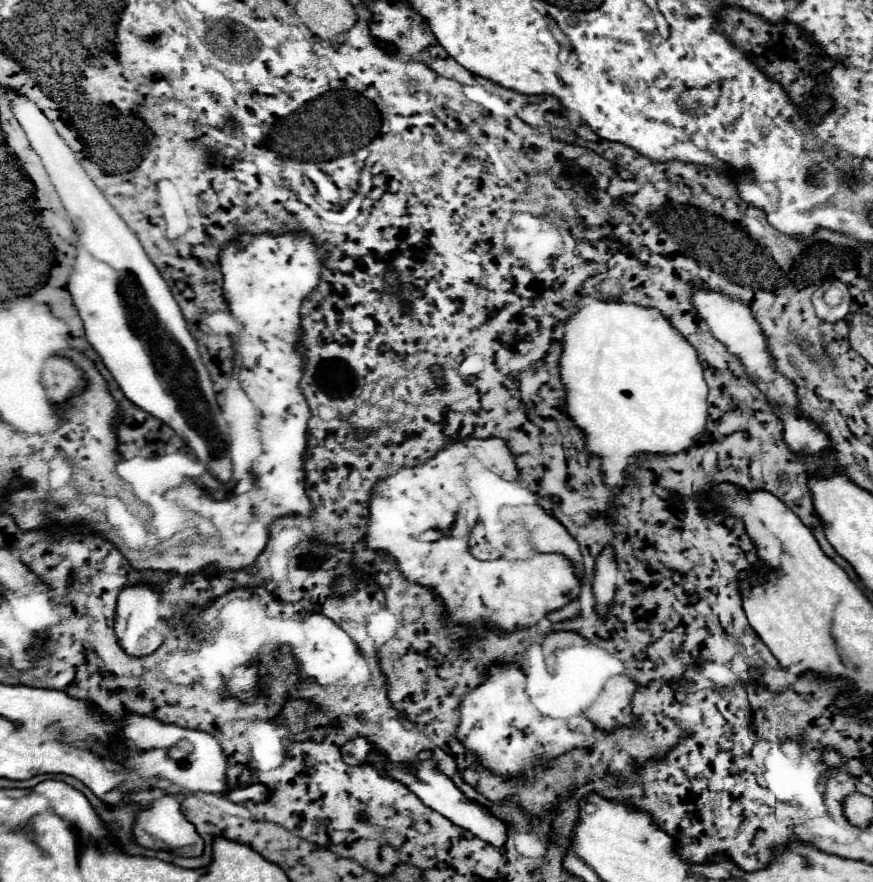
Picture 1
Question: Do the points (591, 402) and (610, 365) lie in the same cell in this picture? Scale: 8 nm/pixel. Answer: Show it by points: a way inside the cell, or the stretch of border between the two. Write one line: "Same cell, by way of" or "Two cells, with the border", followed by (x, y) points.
Same cell, by way of (604, 384)

